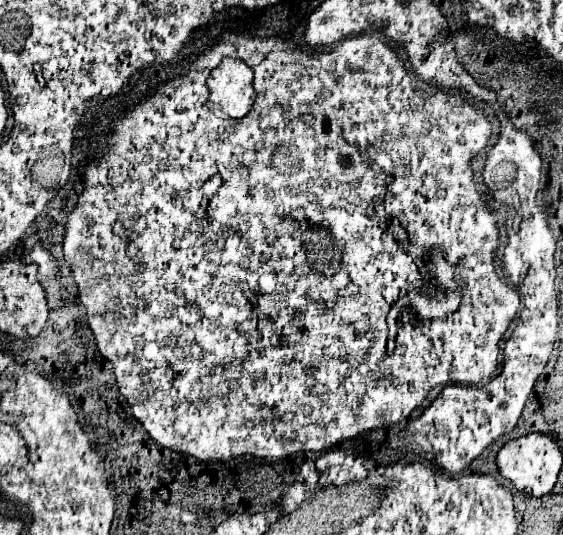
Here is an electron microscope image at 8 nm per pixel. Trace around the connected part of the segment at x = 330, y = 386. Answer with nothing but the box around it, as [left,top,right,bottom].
[44,34,520,462]

